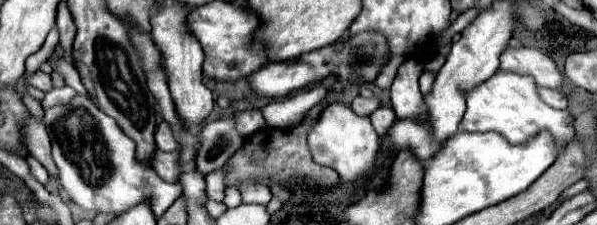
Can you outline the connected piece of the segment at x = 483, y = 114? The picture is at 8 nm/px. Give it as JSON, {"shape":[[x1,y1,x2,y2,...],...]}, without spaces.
{"shape":[[497,70,489,80,473,88,465,100,467,100,467,110,461,126,467,132,497,132,513,144,525,144,531,140,531,136,549,130,551,136,555,138,559,154,565,150,565,144,569,144,569,140,573,140,575,136,573,116,567,110,555,110,547,106,537,94,535,80,529,76]]}

